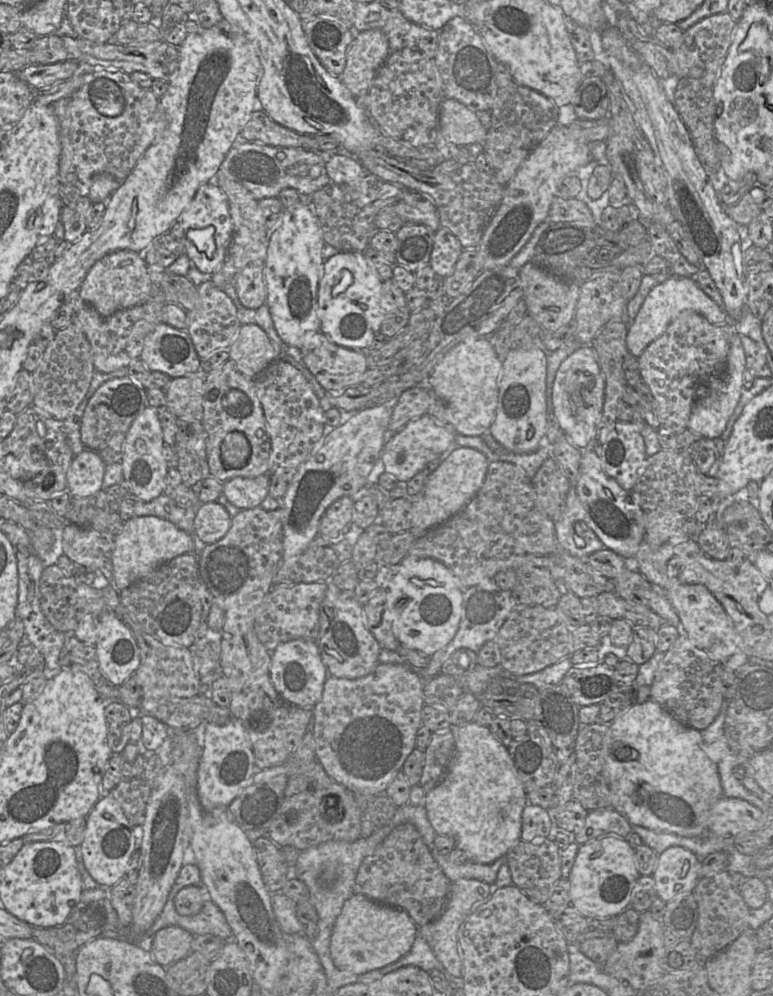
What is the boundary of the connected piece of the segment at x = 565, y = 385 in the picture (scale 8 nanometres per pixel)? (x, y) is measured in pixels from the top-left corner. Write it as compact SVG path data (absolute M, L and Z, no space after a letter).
M583 345L569 355L557 370L552 388L552 401L563 433L580 448L595 448L596 430L601 419L605 379L597 353L591 345Z

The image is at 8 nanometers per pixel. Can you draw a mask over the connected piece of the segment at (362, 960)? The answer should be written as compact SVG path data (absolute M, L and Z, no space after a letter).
M354 894L346 900L336 919L331 934L330 954L338 969L361 975L399 960L410 951L417 935L418 926L405 910L375 902L362 894Z

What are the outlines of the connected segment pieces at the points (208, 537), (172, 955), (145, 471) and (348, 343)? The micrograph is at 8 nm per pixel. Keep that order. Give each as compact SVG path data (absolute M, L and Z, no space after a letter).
M202 503L194 519L194 534L205 544L213 544L226 535L231 520L230 514L219 503Z
M167 926L152 937L150 952L159 965L168 967L192 951L193 938L194 935L179 926Z
M152 407L142 410L132 422L125 436L121 459L123 477L139 500L148 502L163 494L168 467L163 457L163 432L158 413Z
M339 251L324 261L323 275L318 289L320 331L339 346L367 352L366 348L372 342L375 333L380 332L382 285L383 282L361 252Z

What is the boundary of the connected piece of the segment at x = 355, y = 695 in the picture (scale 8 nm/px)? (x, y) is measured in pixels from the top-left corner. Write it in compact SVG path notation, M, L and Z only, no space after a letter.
M378 663L371 673L358 679L328 675L322 697L312 708L315 754L327 775L353 793L384 793L416 748L416 733L422 726L421 712L425 705L423 686L418 672L403 664Z

